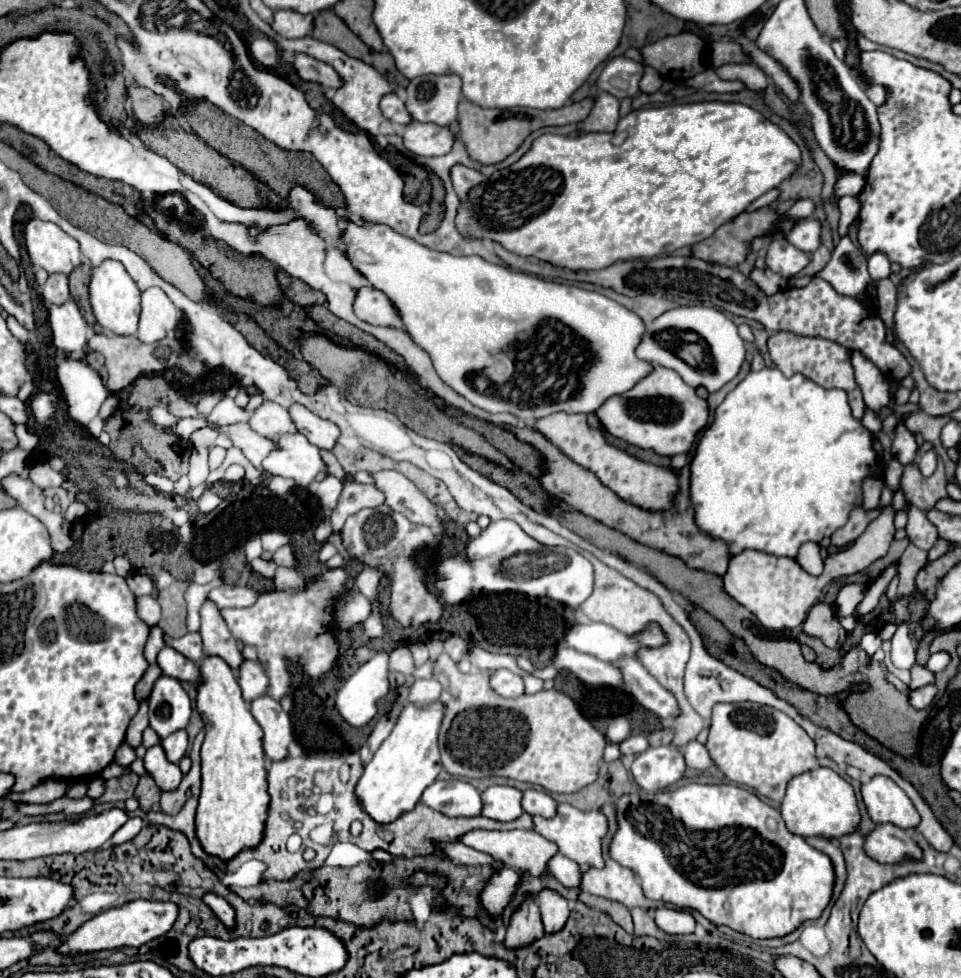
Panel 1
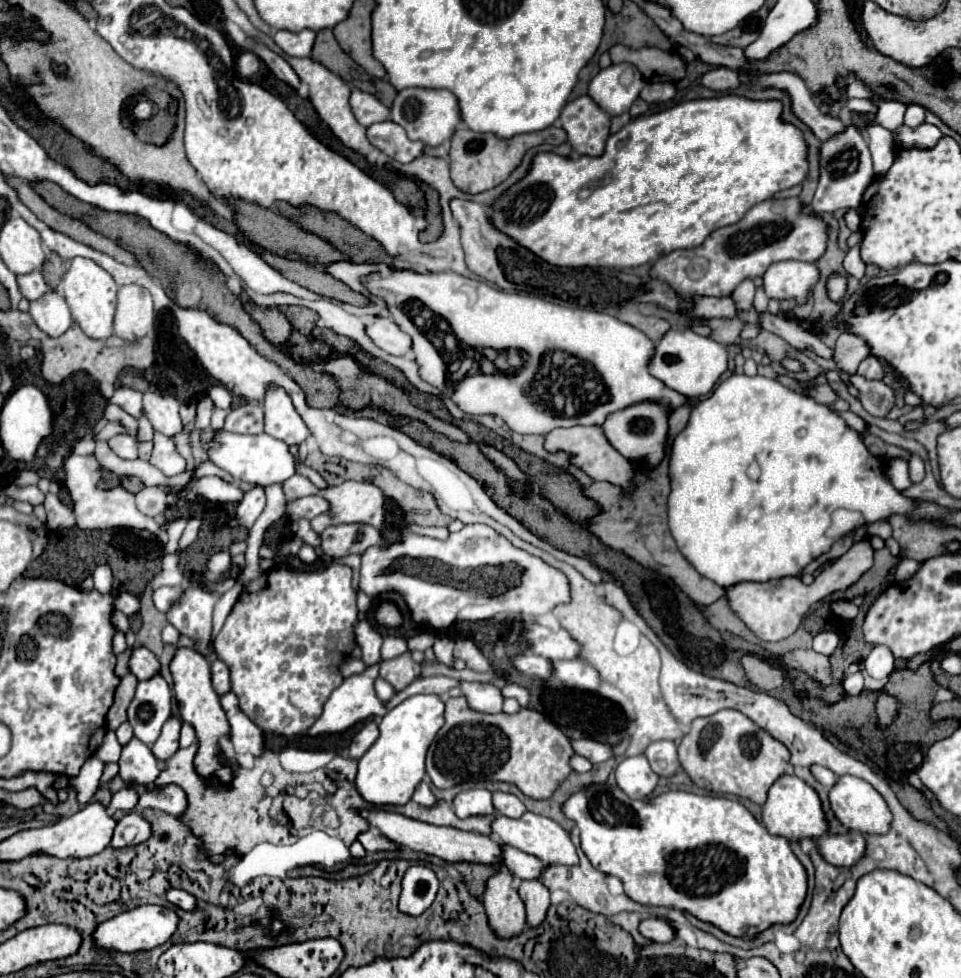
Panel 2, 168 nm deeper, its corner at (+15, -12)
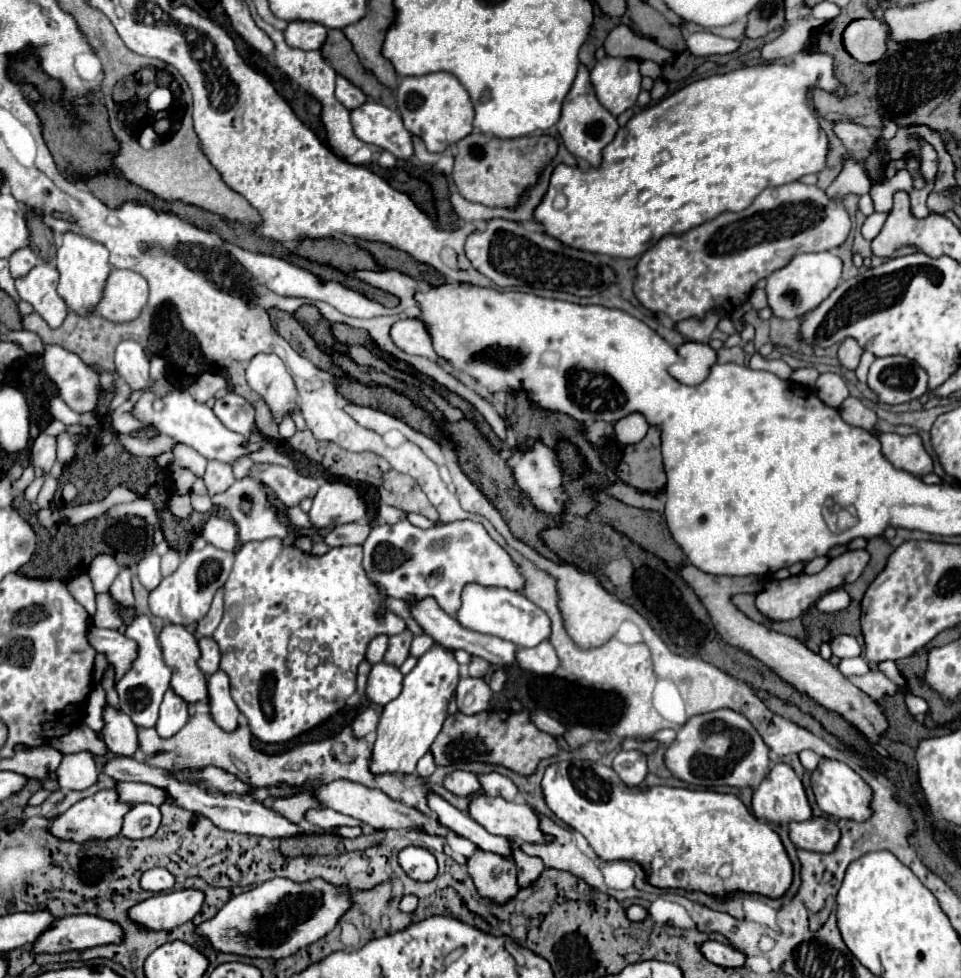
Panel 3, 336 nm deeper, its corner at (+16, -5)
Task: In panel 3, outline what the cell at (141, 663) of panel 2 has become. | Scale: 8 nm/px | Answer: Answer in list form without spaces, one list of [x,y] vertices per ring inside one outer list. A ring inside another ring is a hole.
[[[90,625],[86,639],[96,653],[106,655],[106,659],[116,667],[116,681],[132,667],[132,661],[136,659],[136,643],[116,629],[100,629]]]

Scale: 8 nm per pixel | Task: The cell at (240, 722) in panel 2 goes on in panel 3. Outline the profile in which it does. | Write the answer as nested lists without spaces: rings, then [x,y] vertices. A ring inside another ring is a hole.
[[[216,671],[206,679],[206,683],[208,683],[208,699],[210,699],[208,707],[212,719],[216,721],[218,727],[226,731],[234,731],[238,727],[240,711],[232,701],[228,675],[224,671]]]

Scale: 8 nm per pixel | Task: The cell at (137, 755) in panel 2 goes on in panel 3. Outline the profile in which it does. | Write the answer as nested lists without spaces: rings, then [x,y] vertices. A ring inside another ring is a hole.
[[[108,703],[102,711],[102,719],[104,719],[104,725],[100,729],[100,735],[106,747],[114,755],[122,755],[122,757],[136,755],[140,747],[138,747],[138,737],[136,737],[136,725],[132,723],[132,719]]]

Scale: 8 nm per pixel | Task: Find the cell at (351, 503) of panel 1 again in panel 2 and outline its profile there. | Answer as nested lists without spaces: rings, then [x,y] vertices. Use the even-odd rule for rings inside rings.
[[[305,496],[305,498],[299,498],[299,500],[287,504],[287,514],[291,520],[297,520],[297,518],[311,520],[325,512],[329,512],[329,500],[325,500],[321,496]]]

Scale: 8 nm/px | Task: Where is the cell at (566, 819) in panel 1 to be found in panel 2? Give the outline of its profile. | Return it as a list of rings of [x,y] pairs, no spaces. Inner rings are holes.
[[[525,812],[519,820],[513,820],[513,818],[507,818],[507,816],[495,816],[491,826],[493,826],[491,838],[497,840],[497,836],[499,836],[499,840],[503,844],[519,848],[519,850],[523,850],[531,856],[537,856],[545,864],[571,866],[571,864],[577,864],[577,860],[579,860],[569,832],[551,818],[545,818],[545,816],[539,816],[539,814],[533,814],[533,812]]]

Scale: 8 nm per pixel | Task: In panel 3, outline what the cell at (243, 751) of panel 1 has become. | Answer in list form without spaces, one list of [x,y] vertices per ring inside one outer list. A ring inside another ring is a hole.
[[[166,623],[158,635],[158,641],[162,645],[164,663],[172,669],[170,687],[176,691],[176,695],[188,703],[208,703],[206,675],[200,673],[198,667],[200,649],[196,637],[182,625]]]

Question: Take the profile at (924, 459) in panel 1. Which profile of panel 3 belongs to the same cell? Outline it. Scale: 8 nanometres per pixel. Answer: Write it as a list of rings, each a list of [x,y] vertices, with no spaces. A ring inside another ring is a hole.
[[[878,433],[878,441],[882,443],[884,457],[902,471],[924,477],[934,471],[932,457],[924,451],[920,435],[894,435],[894,433]]]

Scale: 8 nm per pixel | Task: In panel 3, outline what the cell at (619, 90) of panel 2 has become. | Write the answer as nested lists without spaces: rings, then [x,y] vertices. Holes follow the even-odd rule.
[[[602,57],[596,61],[590,77],[598,101],[614,117],[634,107],[640,93],[640,79],[642,79],[638,71],[638,61]]]

